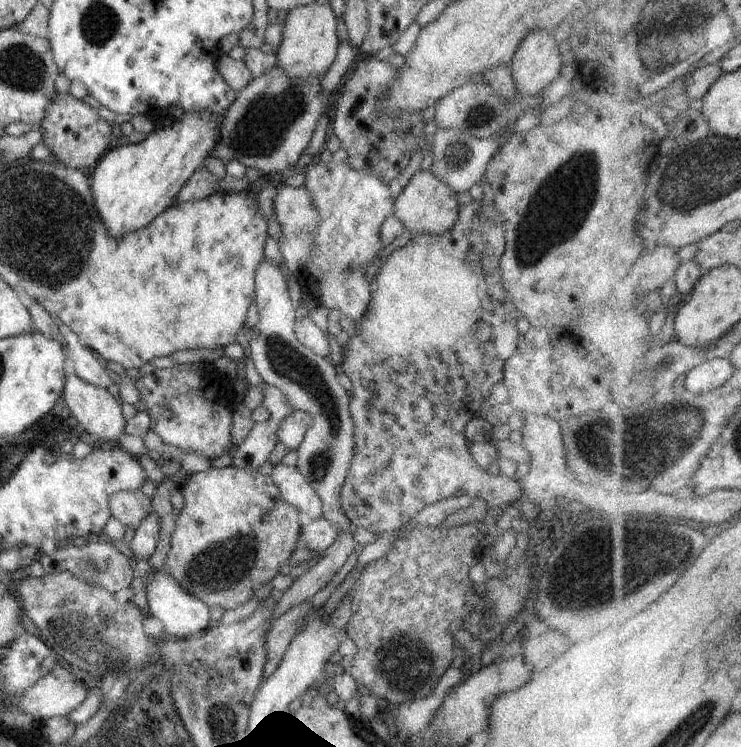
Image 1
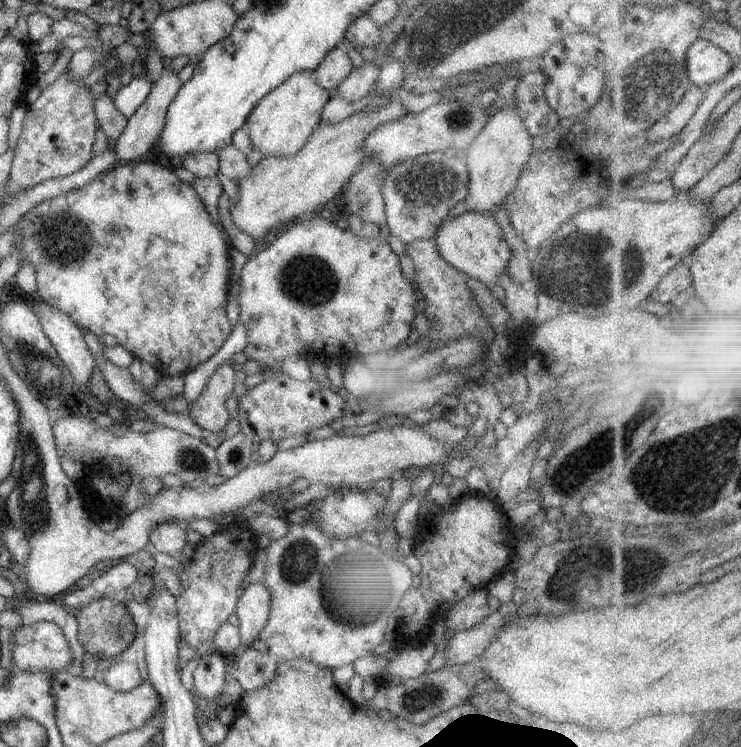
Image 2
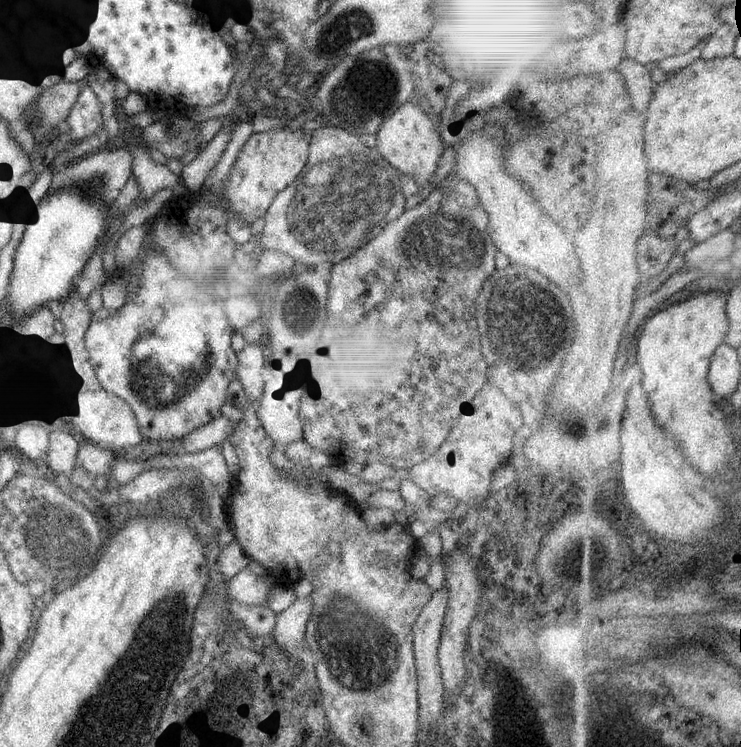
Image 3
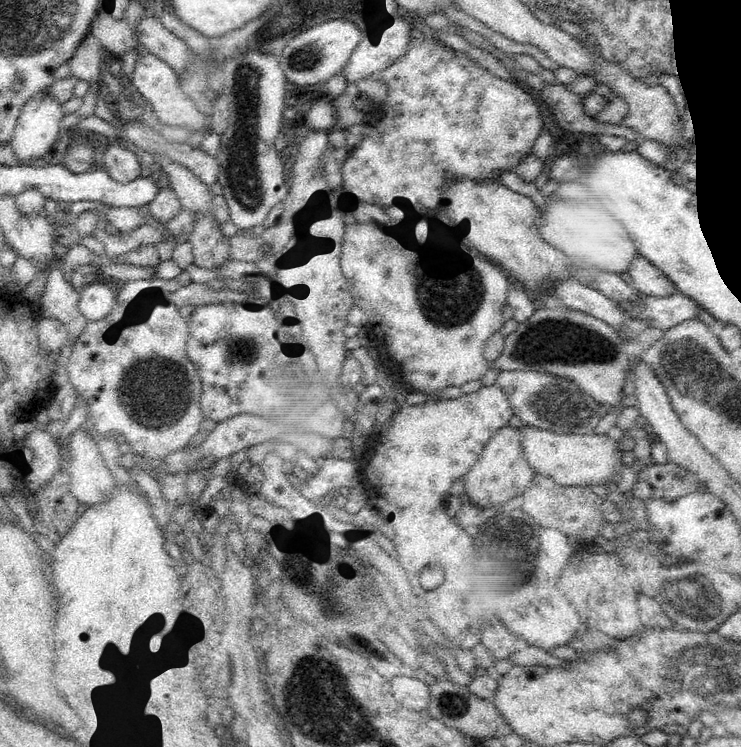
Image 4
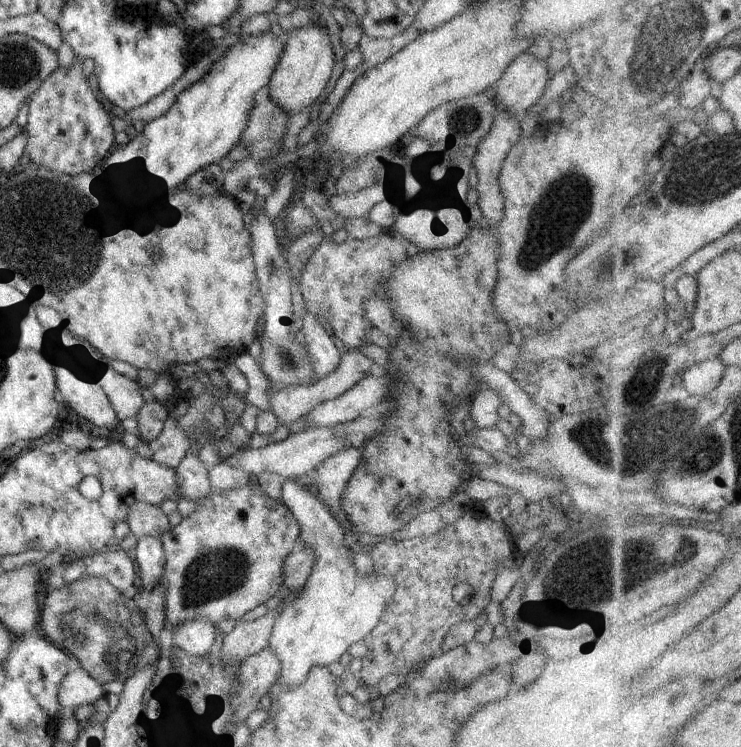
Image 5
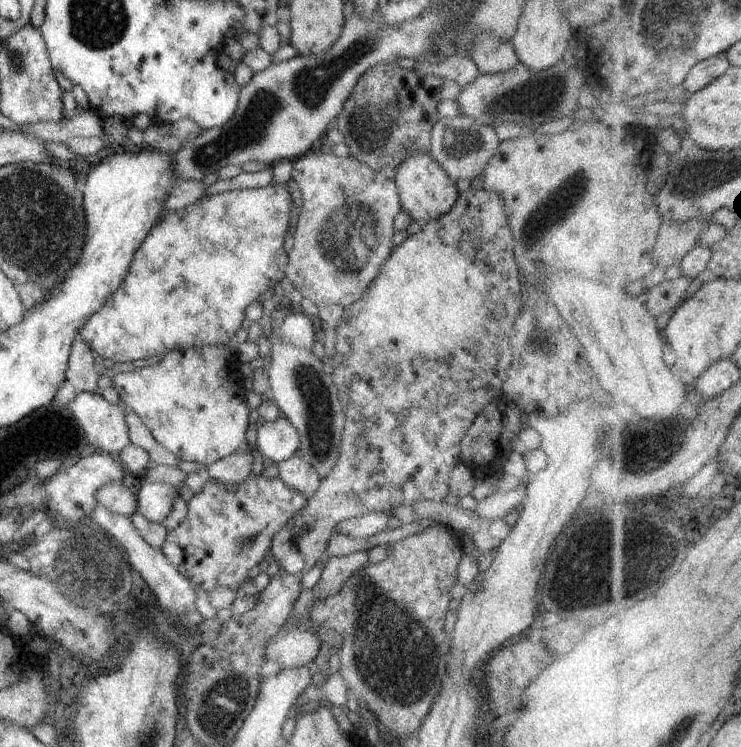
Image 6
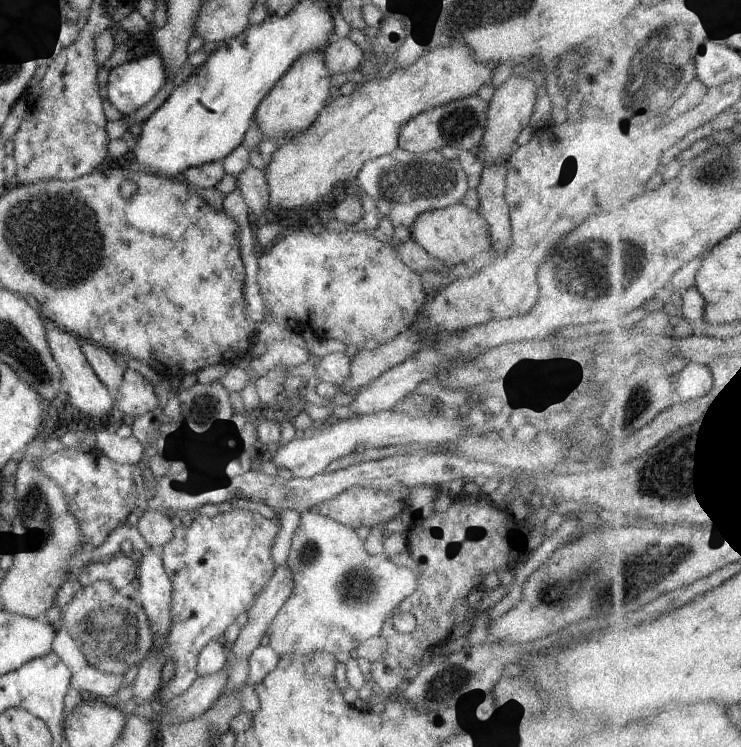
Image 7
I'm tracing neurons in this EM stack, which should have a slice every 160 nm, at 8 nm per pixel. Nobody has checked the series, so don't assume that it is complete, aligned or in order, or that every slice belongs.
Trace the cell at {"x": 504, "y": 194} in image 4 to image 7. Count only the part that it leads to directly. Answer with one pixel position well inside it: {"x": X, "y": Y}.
{"x": 354, "y": 128}

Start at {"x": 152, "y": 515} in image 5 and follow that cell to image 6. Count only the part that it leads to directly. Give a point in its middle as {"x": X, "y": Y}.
{"x": 116, "y": 497}

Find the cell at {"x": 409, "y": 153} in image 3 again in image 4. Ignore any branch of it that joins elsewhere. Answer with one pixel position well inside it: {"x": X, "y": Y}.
{"x": 501, "y": 472}

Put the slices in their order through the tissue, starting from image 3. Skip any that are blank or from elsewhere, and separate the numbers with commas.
3, 6, 1, 5, 7, 2, 4

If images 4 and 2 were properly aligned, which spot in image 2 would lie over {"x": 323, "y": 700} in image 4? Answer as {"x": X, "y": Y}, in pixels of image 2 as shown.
{"x": 684, "y": 475}

